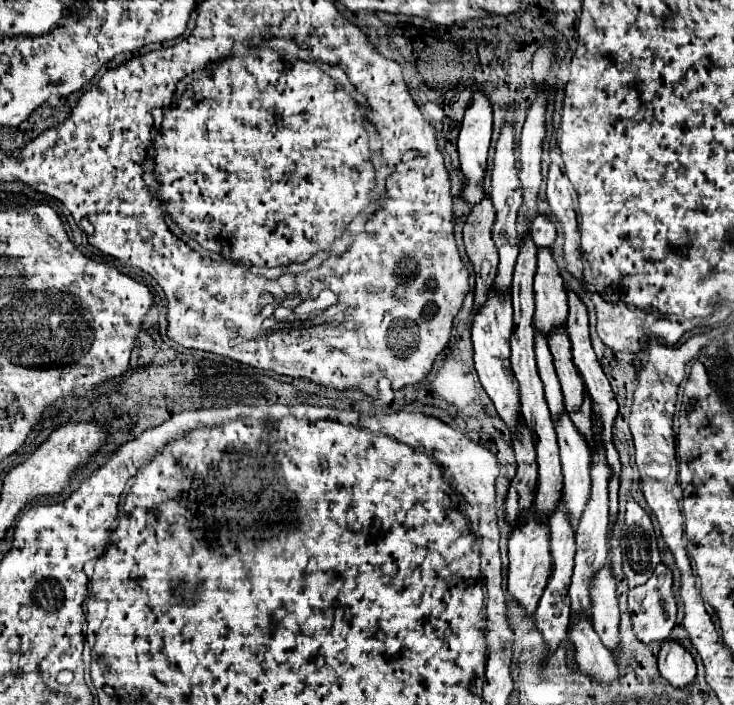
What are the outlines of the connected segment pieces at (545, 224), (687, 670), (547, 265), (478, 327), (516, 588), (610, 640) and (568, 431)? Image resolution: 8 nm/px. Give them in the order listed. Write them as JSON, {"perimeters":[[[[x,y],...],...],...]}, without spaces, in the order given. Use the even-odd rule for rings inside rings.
{"perimeters":[[[[538,215],[532,223],[532,229],[530,229],[530,237],[534,239],[534,245],[536,247],[550,247],[556,239],[556,227],[542,215]]],[[[668,639],[662,643],[662,651],[658,655],[660,675],[674,687],[688,687],[696,677],[696,663],[690,653],[680,645],[678,639]]],[[[538,249],[538,269],[534,277],[536,313],[534,327],[542,335],[550,335],[566,325],[568,293],[550,249]]],[[[494,289],[490,291],[488,303],[484,303],[482,311],[476,313],[472,323],[472,343],[474,343],[474,363],[480,375],[480,383],[488,397],[492,399],[498,415],[506,423],[506,427],[516,433],[522,425],[522,403],[520,403],[520,387],[518,379],[510,365],[510,333],[512,333],[512,311],[510,299],[506,303],[498,303]]],[[[534,507],[530,515],[526,515],[526,523],[510,533],[508,541],[510,553],[510,571],[508,571],[508,593],[522,607],[526,615],[534,615],[538,607],[538,595],[542,595],[542,587],[546,587],[546,579],[550,577],[550,551],[548,551],[548,525],[542,527],[538,519],[534,519]]],[[[606,565],[598,579],[594,579],[594,619],[592,619],[594,631],[602,639],[604,647],[612,653],[620,651],[620,607],[618,607],[618,595],[616,595],[616,581]]],[[[568,415],[556,427],[560,445],[560,463],[564,473],[564,507],[572,529],[578,529],[580,517],[590,499],[590,449],[588,443],[578,435]]]]}

